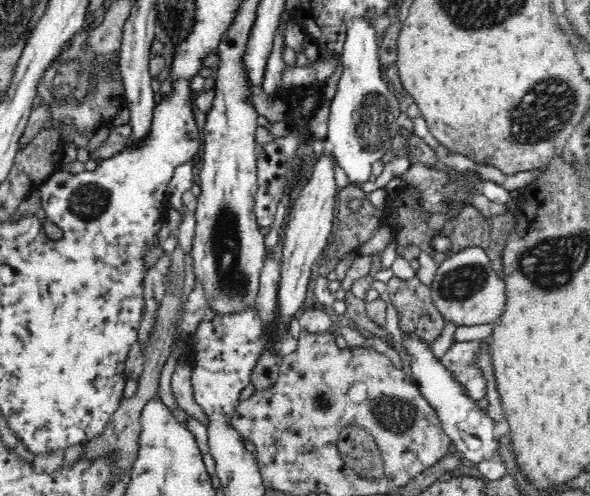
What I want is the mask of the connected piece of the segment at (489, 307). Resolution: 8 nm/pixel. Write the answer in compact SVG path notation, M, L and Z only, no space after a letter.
M470 246L448 259L438 267L434 281L429 285L431 296L443 318L456 325L491 324L505 308L506 284L504 276L490 267L487 251L479 246Z

